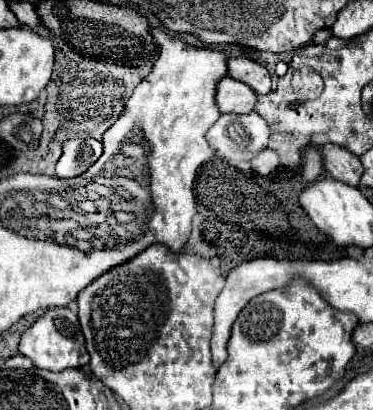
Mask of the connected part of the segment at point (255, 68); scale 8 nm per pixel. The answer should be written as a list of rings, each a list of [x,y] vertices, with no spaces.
[[[236,57],[228,61],[228,77],[246,83],[254,93],[264,95],[270,91],[270,75],[268,69],[256,61],[250,61],[246,57]]]

